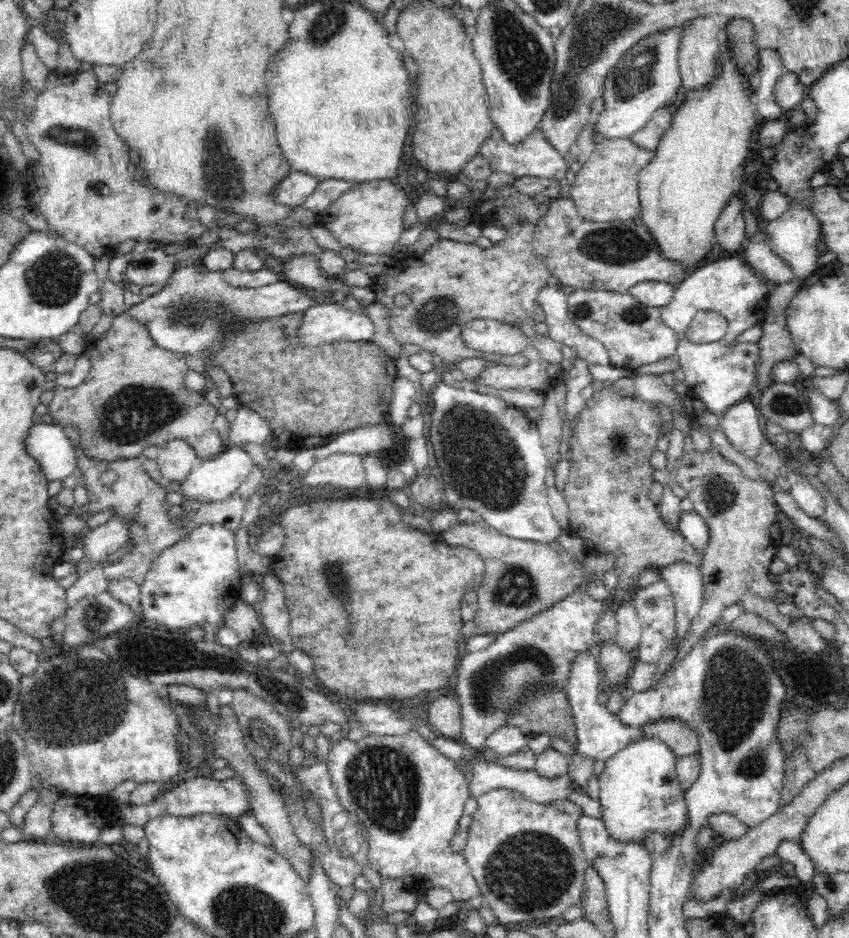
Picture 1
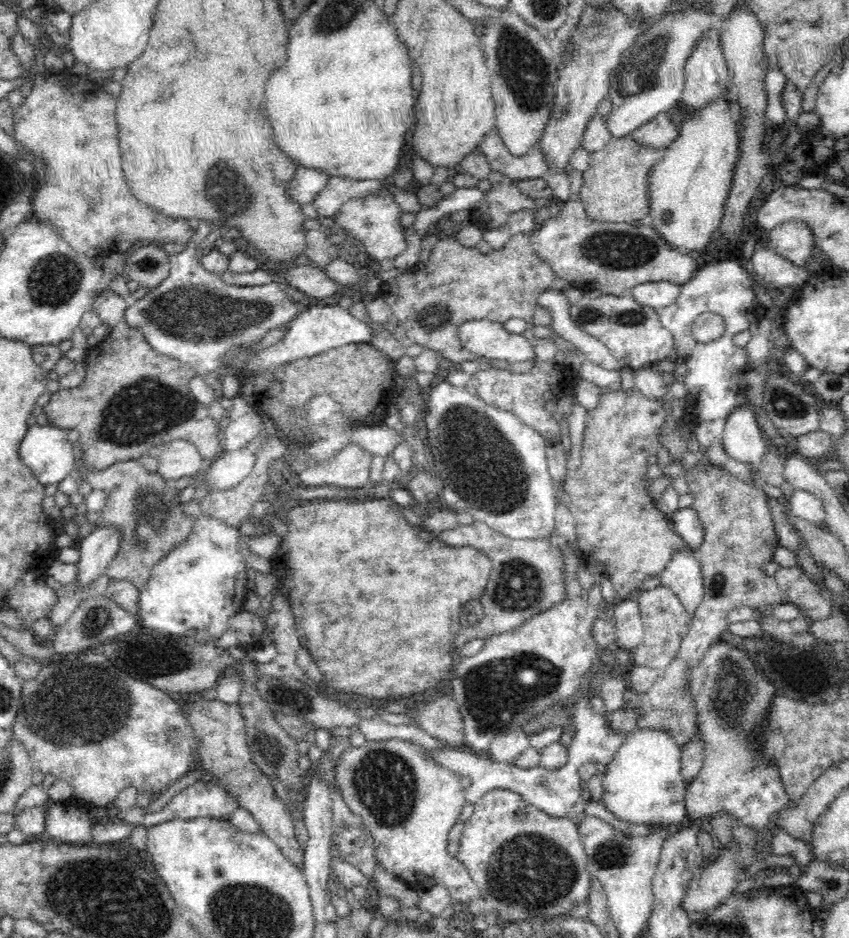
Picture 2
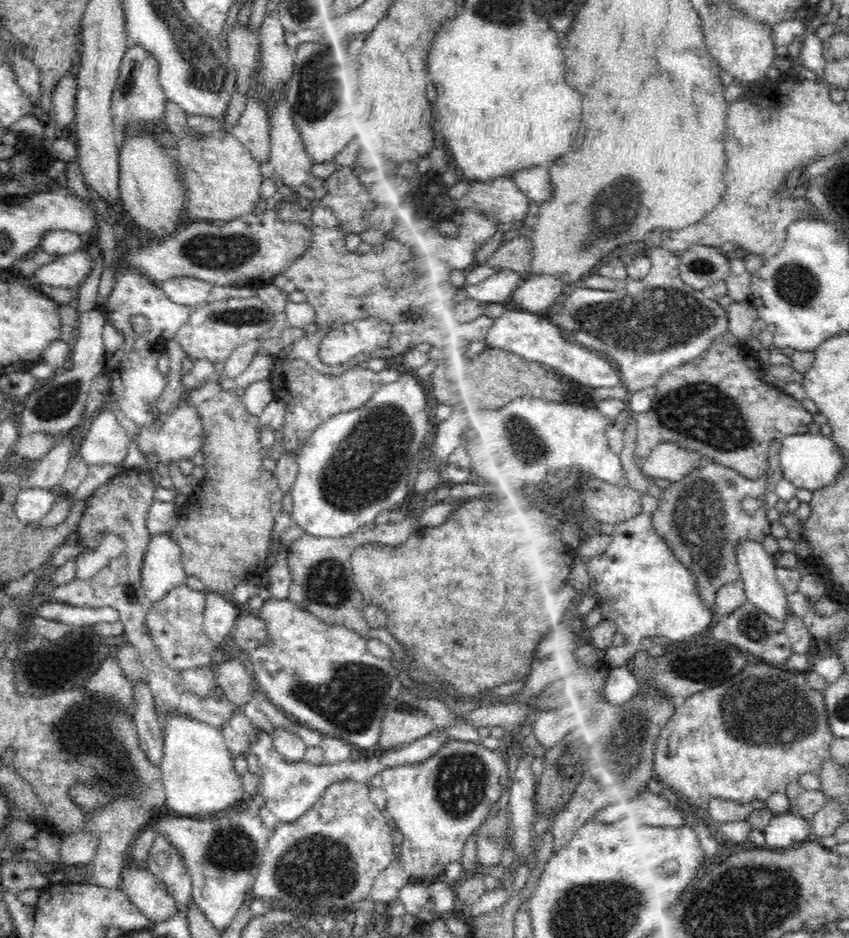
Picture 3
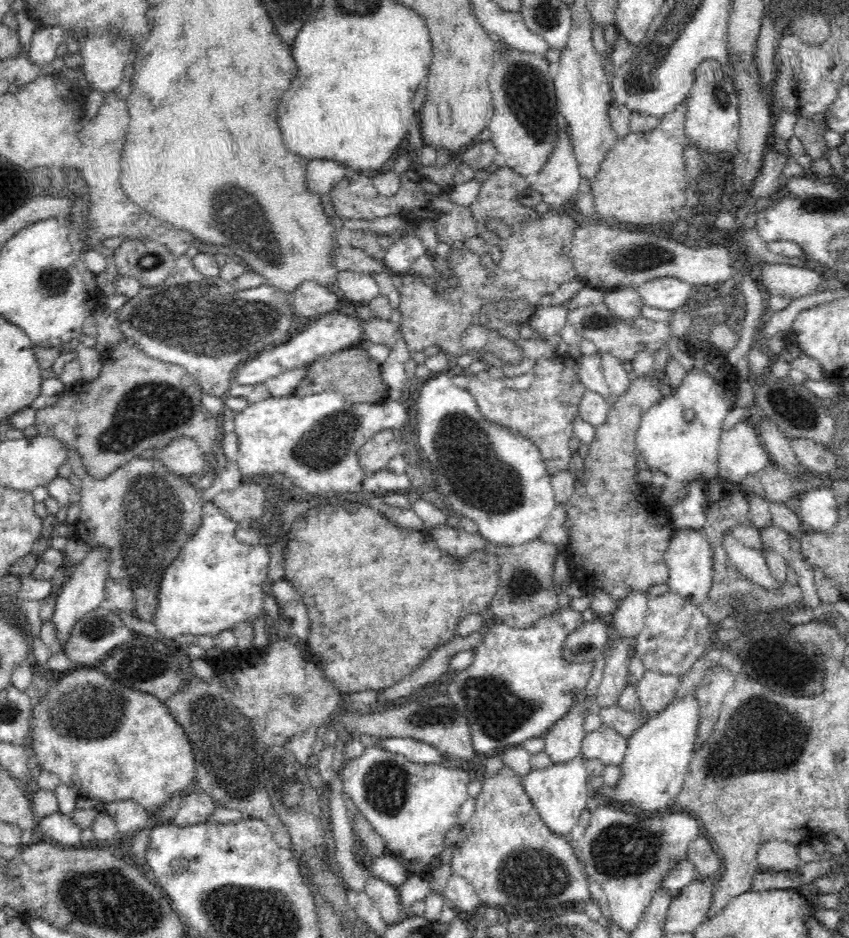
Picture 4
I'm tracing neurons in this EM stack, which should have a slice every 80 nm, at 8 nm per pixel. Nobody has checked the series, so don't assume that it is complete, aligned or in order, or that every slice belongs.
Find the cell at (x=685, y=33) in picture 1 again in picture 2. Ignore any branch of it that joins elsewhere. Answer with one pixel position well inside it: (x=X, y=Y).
(x=707, y=76)

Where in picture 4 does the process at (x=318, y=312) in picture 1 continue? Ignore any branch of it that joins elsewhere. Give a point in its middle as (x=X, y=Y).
(x=329, y=332)

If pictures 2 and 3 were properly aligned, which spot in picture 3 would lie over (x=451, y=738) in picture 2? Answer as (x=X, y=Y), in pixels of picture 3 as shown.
(x=396, y=735)

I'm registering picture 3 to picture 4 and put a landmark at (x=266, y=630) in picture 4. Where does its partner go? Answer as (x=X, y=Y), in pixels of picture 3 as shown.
(x=583, y=633)

